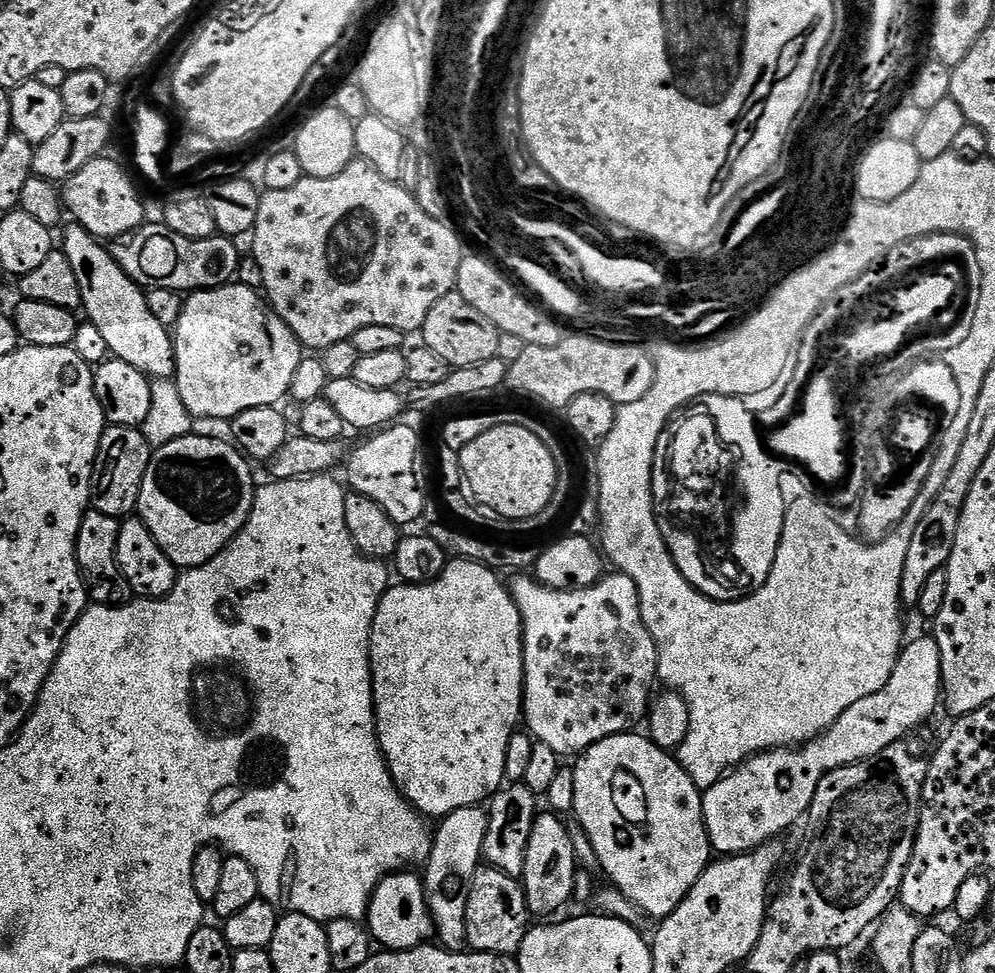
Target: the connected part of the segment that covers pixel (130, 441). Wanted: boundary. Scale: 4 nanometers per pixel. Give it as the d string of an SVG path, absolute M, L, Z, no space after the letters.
M113 424L105 427L96 455L96 470L92 478L91 507L102 514L128 518L136 512L136 503L142 490L142 478L146 478L146 466L150 466L154 449L140 428L127 428Z

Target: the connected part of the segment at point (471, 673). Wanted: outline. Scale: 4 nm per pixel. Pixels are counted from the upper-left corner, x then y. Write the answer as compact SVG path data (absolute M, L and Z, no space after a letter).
M452 558L437 580L431 580L428 584L400 582L397 583L397 588L396 585L389 587L378 602L378 610L374 614L368 656L372 659L372 701L376 707L376 738L384 751L388 773L394 778L408 803L425 818L443 818L454 810L483 805L495 796L505 783L506 746L510 746L510 738L518 730L524 707L524 627L520 621L518 606L512 600L511 591L506 587L505 581L503 584L496 576L499 575L485 564Z

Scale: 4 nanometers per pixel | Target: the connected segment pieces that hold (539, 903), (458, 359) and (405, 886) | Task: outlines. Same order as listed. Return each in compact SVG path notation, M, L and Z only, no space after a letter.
M541 811L530 830L530 846L526 846L526 866L522 877L529 913L533 917L548 918L551 912L558 911L564 903L568 904L577 871L573 843L566 834L564 820L551 811Z
M454 290L446 294L446 298L438 298L438 302L430 306L430 314L426 314L422 329L423 336L423 347L434 350L434 354L438 354L438 358L442 358L442 362L453 369L478 366L478 362L494 358L500 331L486 322L486 318L482 318L482 314L478 314L478 310L474 310L474 306L470 306L470 302L466 302L466 298L462 298L462 294Z
M401 870L385 876L383 882L374 890L372 901L368 904L366 927L372 939L381 949L389 952L405 952L418 948L433 939L434 925L426 902L424 882L412 870Z

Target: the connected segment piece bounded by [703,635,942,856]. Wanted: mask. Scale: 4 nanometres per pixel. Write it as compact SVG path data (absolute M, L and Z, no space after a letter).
M928 635L913 644L905 643L890 674L890 682L886 682L878 694L854 702L854 706L850 706L834 726L803 746L774 748L748 757L739 768L733 768L703 793L704 821L713 853L739 856L783 837L787 828L807 817L818 782L822 782L827 772L874 758L874 754L882 754L882 750L891 744L901 743L907 732L926 723L941 704L938 642Z

